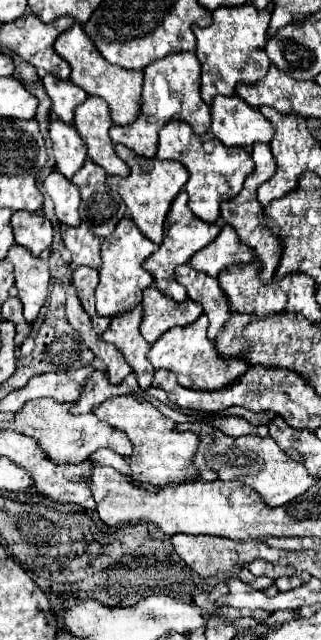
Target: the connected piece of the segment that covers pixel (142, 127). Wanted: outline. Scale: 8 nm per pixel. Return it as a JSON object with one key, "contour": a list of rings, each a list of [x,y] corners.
{"contour":[[[177,52],[163,60],[151,62],[145,72],[145,84],[143,84],[143,106],[137,120],[129,126],[113,126],[111,128],[111,140],[117,144],[123,144],[131,148],[135,154],[153,158],[157,150],[157,134],[159,130],[171,122],[171,120],[183,120],[189,122],[195,130],[195,134],[207,134],[211,128],[211,110],[199,96],[199,76],[201,76],[201,64],[197,62],[197,56],[193,52]]]}

